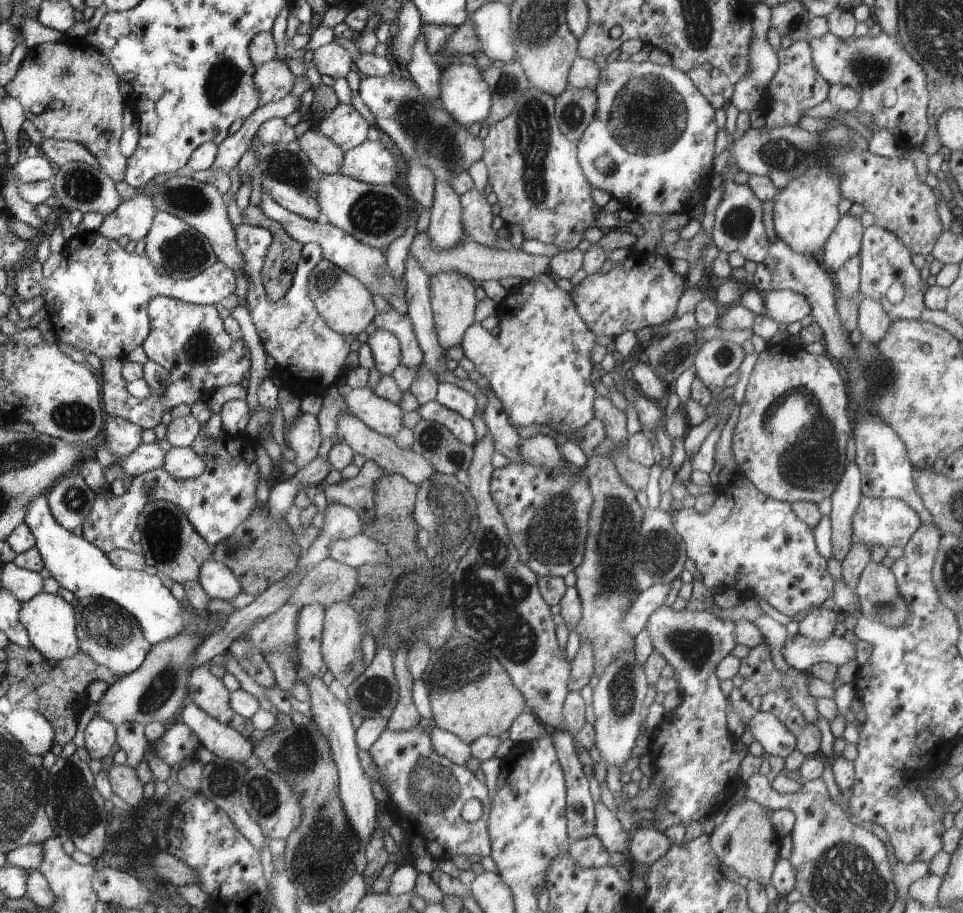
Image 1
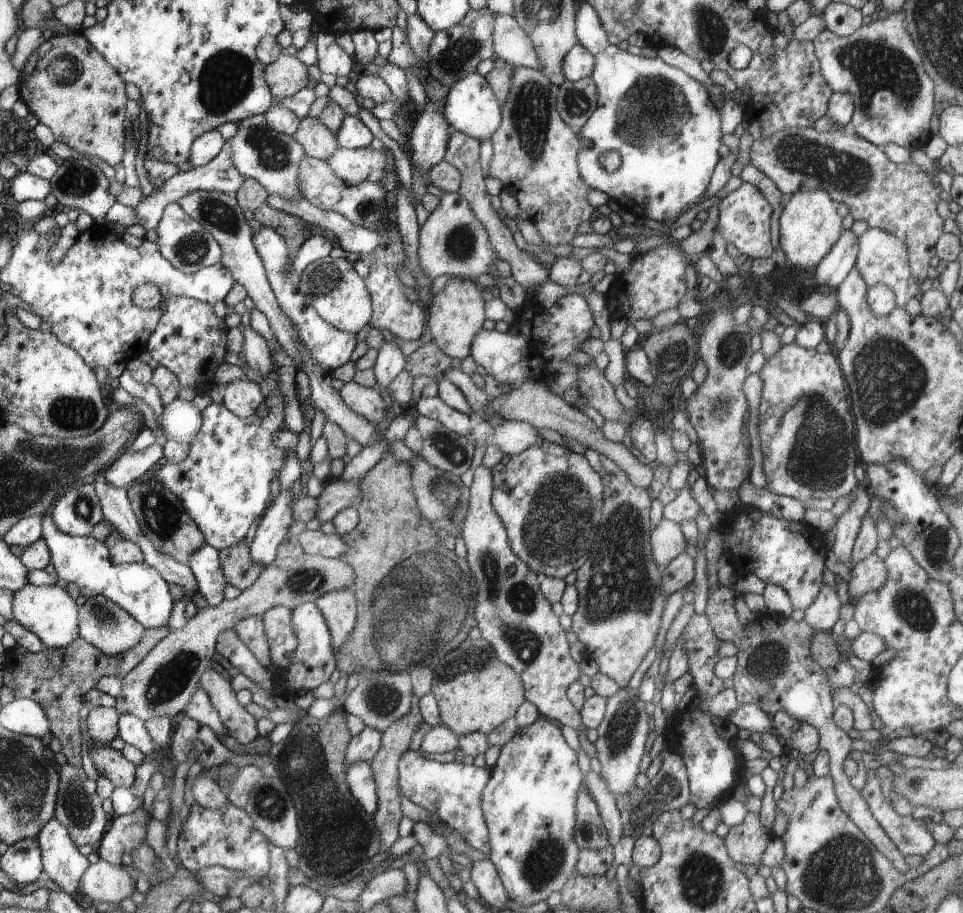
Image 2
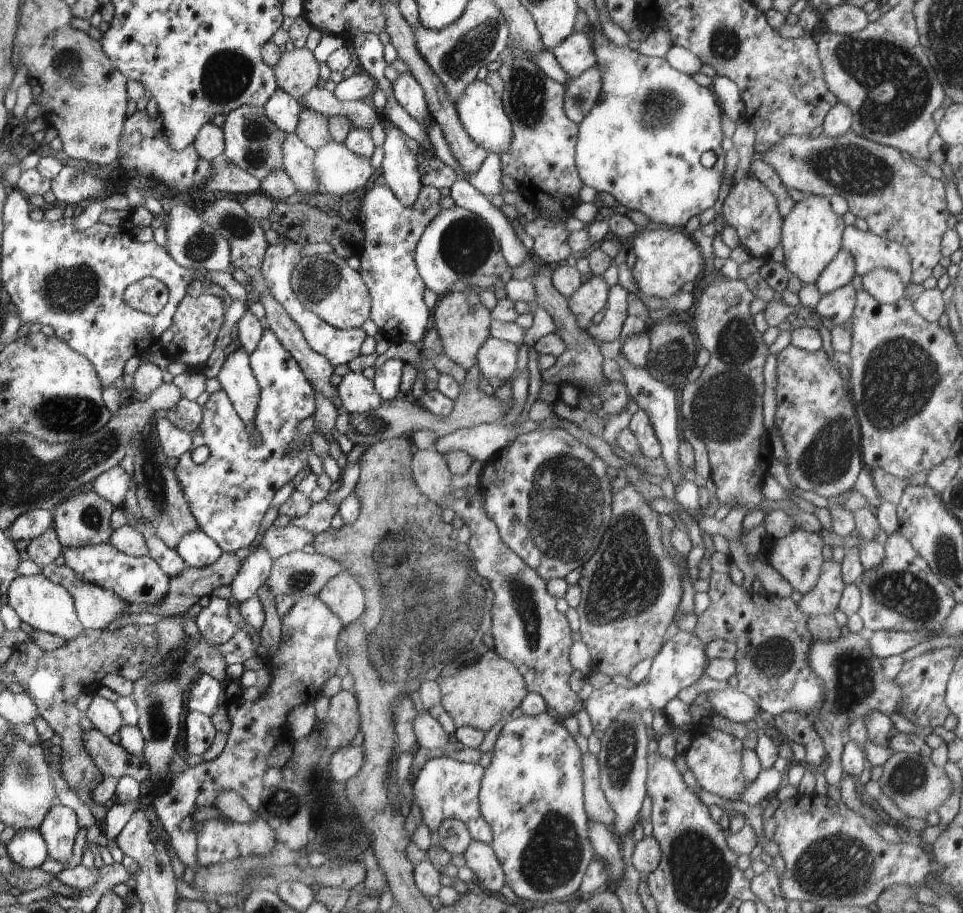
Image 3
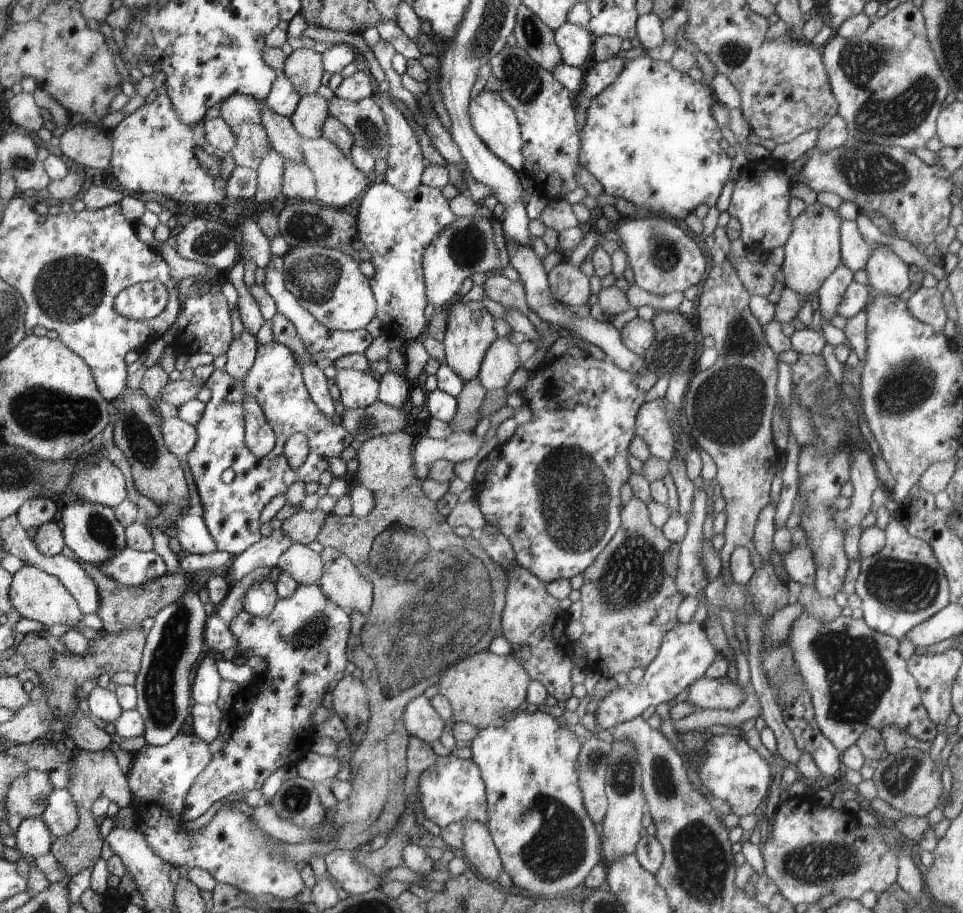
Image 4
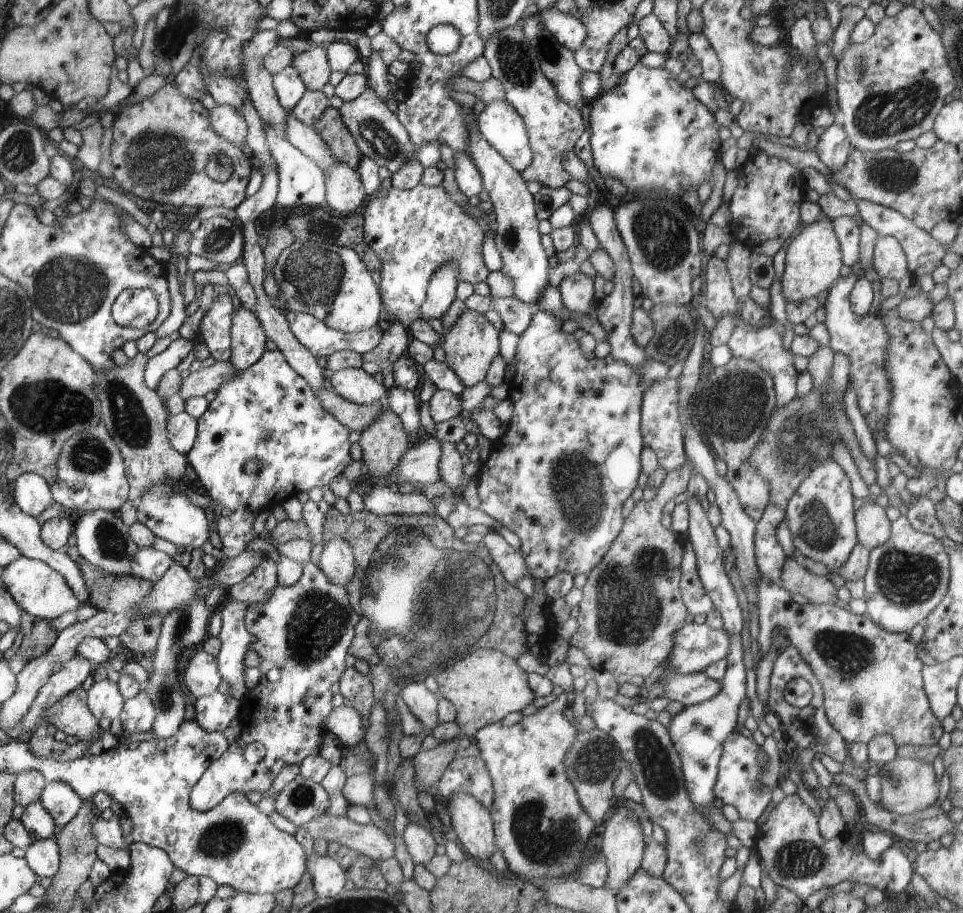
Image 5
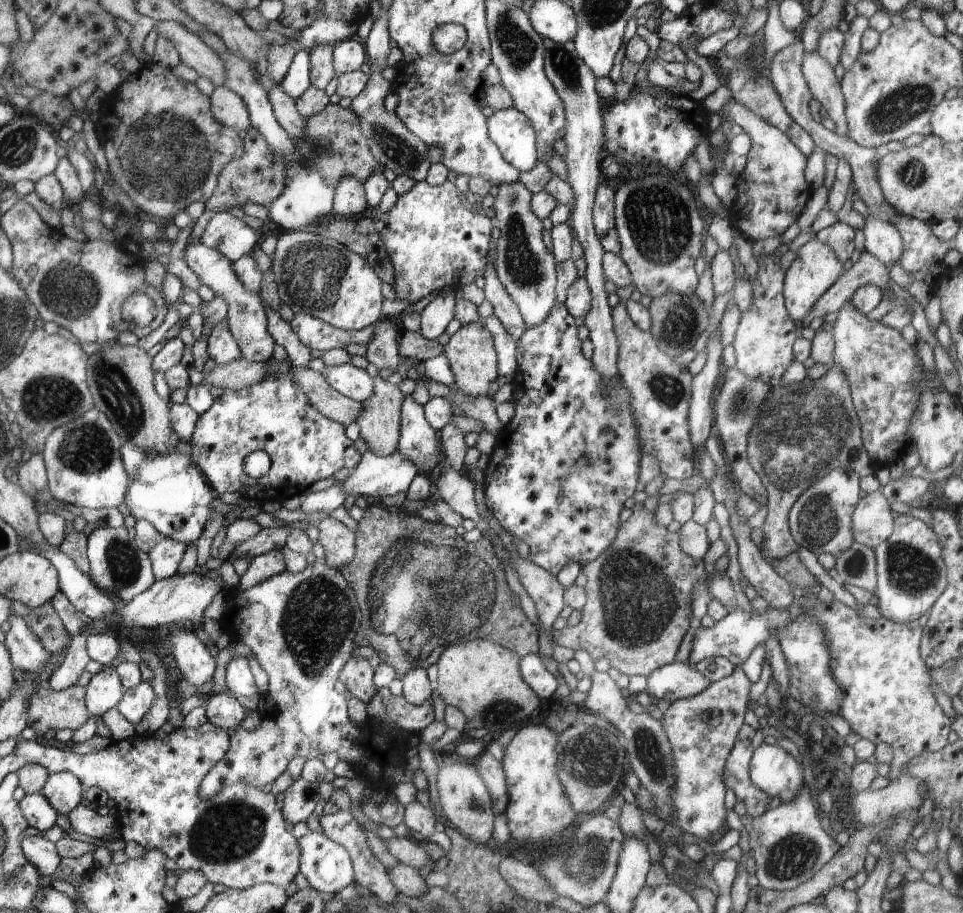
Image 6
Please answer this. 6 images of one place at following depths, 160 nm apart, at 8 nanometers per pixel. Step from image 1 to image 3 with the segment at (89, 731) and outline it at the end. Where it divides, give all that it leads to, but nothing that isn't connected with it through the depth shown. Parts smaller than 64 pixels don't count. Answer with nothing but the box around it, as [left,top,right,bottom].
[83,695,123,737]

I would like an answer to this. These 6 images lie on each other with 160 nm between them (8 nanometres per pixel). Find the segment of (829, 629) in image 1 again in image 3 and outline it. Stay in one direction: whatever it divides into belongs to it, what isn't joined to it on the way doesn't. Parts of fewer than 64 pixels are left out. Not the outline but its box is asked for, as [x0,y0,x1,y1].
[797,560,845,615]

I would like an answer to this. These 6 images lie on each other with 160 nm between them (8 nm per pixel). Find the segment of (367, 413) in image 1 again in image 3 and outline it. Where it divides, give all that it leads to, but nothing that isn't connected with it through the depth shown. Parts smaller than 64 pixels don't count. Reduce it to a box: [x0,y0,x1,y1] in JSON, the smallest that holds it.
[337,371,384,415]

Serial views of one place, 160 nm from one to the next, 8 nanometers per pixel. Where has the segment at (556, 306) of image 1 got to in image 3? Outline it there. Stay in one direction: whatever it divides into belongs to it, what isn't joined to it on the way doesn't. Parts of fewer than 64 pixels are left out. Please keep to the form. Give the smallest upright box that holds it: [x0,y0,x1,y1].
[477,275,609,380]

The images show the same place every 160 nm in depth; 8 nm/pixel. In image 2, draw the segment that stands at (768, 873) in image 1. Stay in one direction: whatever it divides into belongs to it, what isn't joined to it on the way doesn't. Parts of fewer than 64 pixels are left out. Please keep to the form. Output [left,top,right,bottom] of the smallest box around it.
[724,812,771,865]

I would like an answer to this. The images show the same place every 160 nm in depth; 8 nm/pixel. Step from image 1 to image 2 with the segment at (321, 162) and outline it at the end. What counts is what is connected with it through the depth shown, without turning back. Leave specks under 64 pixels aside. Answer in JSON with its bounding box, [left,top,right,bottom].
[293,117,340,161]

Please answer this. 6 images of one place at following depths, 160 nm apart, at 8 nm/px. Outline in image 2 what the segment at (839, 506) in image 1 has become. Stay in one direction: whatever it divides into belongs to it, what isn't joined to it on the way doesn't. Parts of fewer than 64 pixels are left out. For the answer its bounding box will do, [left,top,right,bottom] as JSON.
[830,484,871,568]

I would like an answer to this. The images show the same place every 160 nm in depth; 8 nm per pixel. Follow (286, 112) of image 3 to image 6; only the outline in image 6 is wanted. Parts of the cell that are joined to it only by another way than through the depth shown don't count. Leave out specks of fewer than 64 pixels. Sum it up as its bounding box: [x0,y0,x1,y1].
[279,48,311,100]

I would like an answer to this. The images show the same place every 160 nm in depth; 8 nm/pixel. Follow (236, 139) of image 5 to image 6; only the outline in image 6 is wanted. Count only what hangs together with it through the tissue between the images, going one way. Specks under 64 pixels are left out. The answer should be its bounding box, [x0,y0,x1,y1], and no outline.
[209,86,250,131]

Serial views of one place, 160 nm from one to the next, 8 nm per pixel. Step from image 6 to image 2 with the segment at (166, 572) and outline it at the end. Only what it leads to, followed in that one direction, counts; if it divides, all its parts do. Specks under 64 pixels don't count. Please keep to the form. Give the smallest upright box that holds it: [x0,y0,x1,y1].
[41,514,175,630]

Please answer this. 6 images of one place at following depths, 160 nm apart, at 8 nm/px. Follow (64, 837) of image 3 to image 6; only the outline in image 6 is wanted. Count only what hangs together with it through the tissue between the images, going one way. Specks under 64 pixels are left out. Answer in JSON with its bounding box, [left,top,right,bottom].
[39,772,82,814]

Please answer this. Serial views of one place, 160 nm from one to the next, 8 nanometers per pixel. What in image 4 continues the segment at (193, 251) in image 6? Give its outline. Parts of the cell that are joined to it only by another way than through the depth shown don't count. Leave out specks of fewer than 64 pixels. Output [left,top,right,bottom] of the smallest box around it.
[223,331,258,379]

